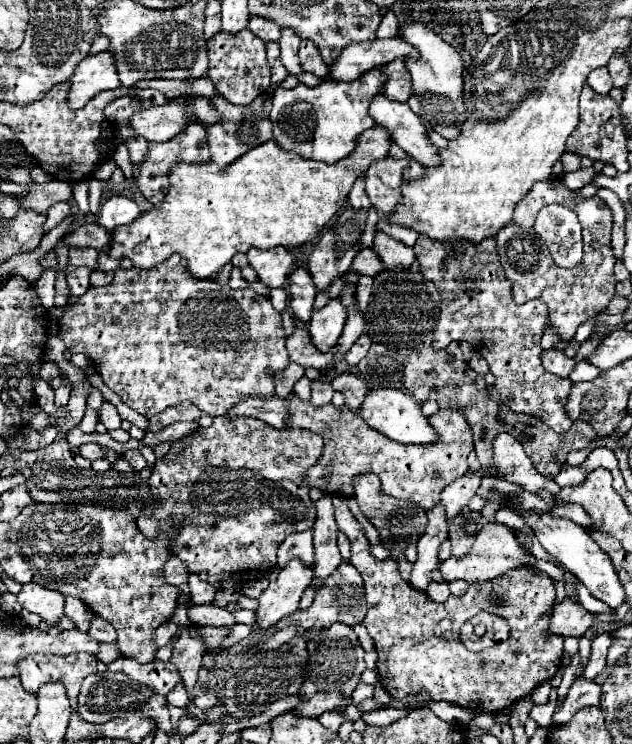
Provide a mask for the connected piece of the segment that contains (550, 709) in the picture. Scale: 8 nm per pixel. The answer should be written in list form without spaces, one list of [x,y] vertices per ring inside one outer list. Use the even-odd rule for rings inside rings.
[[[557,688],[551,689],[549,704],[544,706],[534,705],[529,717],[538,723],[540,727],[550,727],[552,724],[552,716],[554,714],[557,703]]]

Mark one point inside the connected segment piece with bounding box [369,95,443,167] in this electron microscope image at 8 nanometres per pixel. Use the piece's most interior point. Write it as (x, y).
(408, 132)

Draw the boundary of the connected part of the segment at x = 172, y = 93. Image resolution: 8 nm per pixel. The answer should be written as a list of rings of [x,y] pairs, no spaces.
[[[155,79],[155,81],[139,81],[137,85],[133,85],[133,89],[157,89],[161,95],[165,95],[169,101],[179,97],[181,93],[187,93],[189,81],[167,81],[167,79]]]

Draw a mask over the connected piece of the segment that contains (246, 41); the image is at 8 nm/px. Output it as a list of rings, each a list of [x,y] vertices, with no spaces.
[[[241,31],[241,35],[221,35],[217,33],[207,43],[209,53],[209,79],[215,83],[217,91],[235,105],[249,105],[253,99],[267,93],[271,83],[271,71],[265,59],[265,43],[257,39],[251,31]]]

